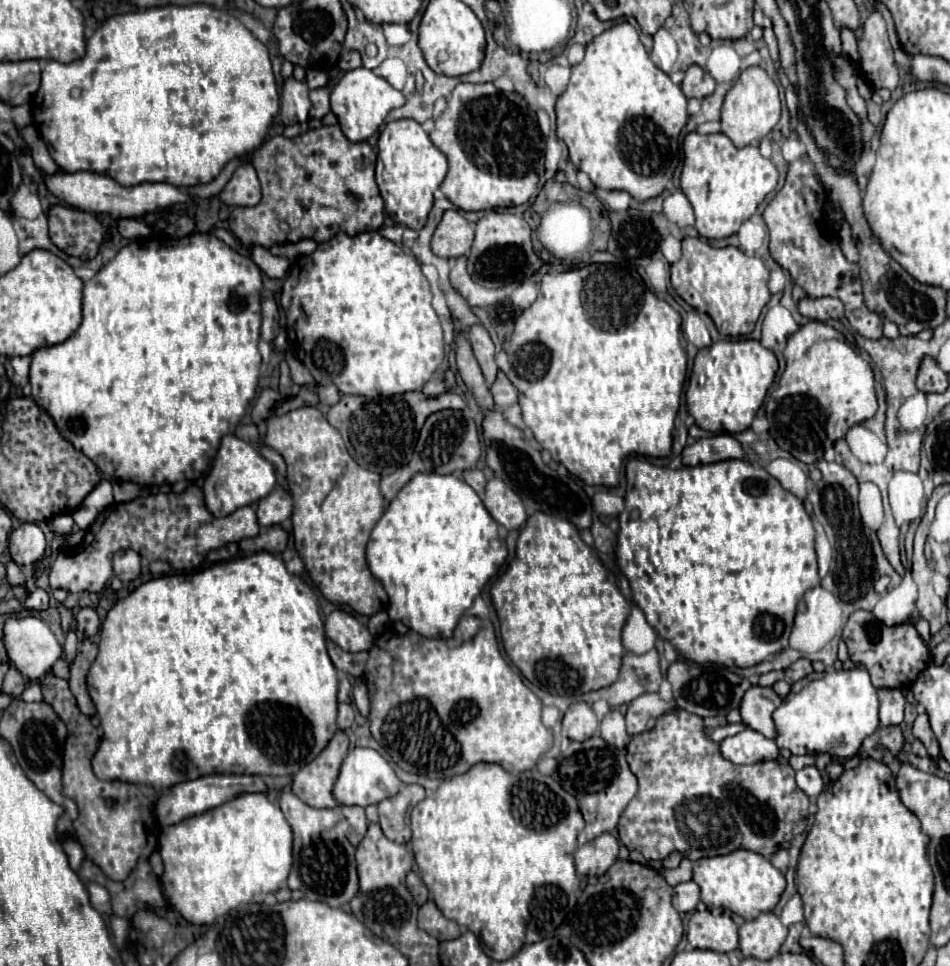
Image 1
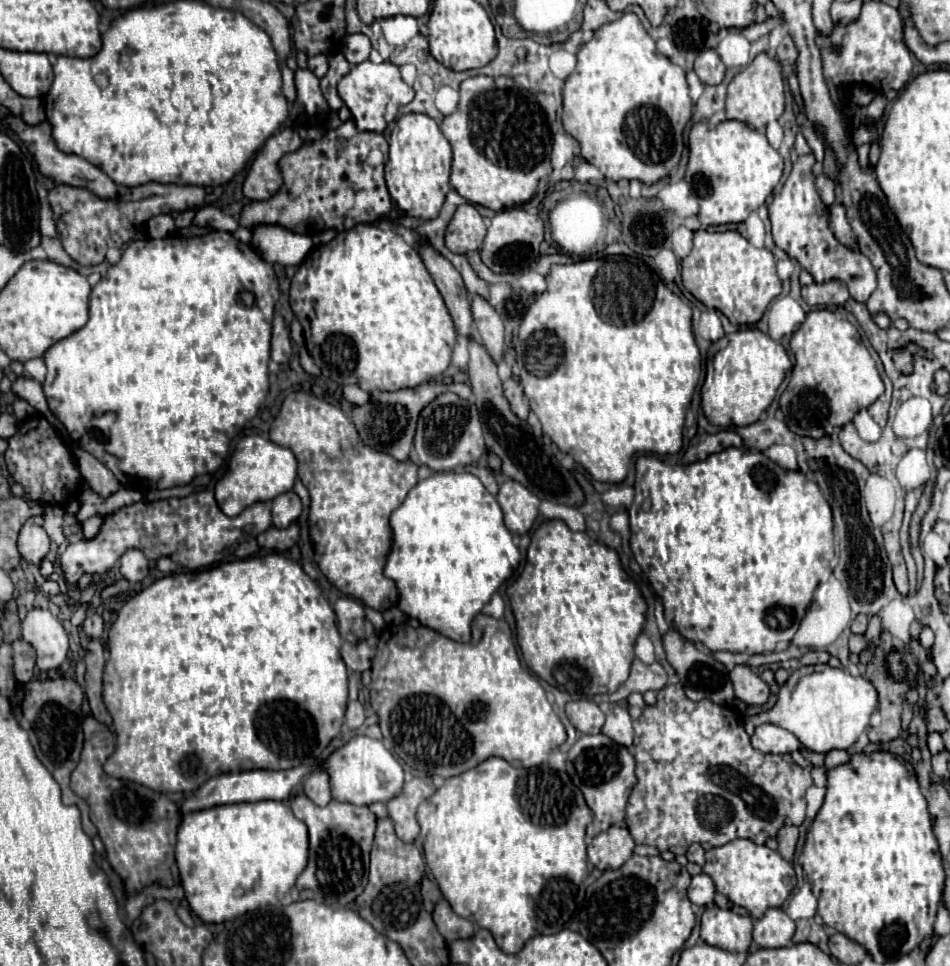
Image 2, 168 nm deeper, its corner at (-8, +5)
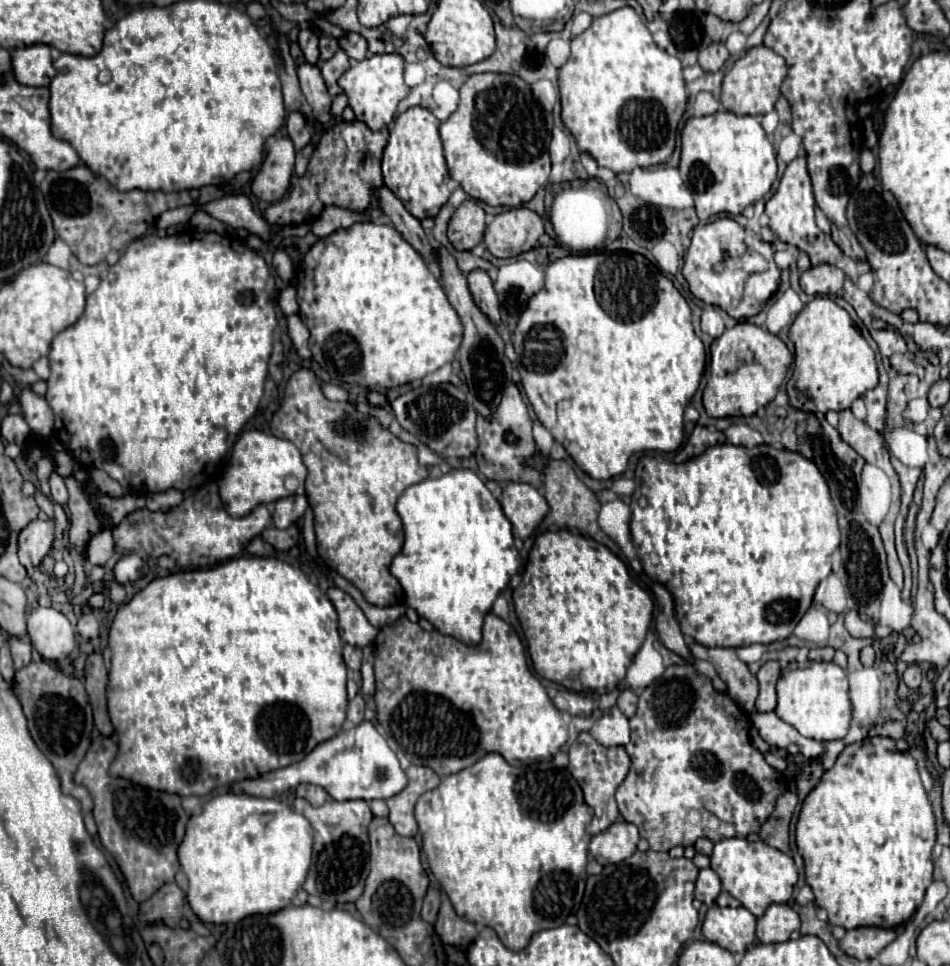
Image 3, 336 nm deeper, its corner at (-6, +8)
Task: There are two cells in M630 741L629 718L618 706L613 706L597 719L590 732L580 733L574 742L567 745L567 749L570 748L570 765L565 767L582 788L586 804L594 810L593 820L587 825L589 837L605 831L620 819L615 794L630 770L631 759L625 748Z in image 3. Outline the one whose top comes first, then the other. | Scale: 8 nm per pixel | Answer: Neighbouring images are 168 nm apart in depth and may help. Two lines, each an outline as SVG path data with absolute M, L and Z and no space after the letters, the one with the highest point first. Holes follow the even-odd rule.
M613 706L604 712L590 732L594 739L605 747L625 746L631 741L629 718L618 706Z
M591 732L580 733L574 742L567 745L568 748L570 765L566 764L565 767L582 788L586 804L594 810L593 820L587 825L587 834L591 837L620 819L615 794L628 775L631 759L625 746L605 747L594 739Z

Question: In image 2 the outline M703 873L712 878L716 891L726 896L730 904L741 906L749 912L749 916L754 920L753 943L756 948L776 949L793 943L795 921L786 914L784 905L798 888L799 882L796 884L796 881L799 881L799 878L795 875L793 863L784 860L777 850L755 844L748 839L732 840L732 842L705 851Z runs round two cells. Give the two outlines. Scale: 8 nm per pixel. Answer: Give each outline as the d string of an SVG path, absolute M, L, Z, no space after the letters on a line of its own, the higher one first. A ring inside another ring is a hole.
M748 839L732 840L705 851L703 873L712 878L717 892L726 896L730 904L745 908L753 920L760 919L769 908L784 907L799 886L791 861L784 860L777 850Z
M784 907L769 908L764 916L754 920L754 946L776 949L791 945L795 930L795 921L786 914Z

